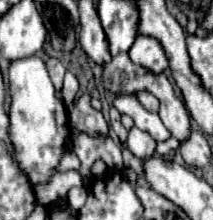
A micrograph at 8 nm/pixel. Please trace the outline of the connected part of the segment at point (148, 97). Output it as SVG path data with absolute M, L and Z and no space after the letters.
M140 91L140 93L136 93L136 97L138 97L138 101L144 105L144 109L148 109L148 111L158 111L158 99L152 95L152 93L148 93L148 91Z

